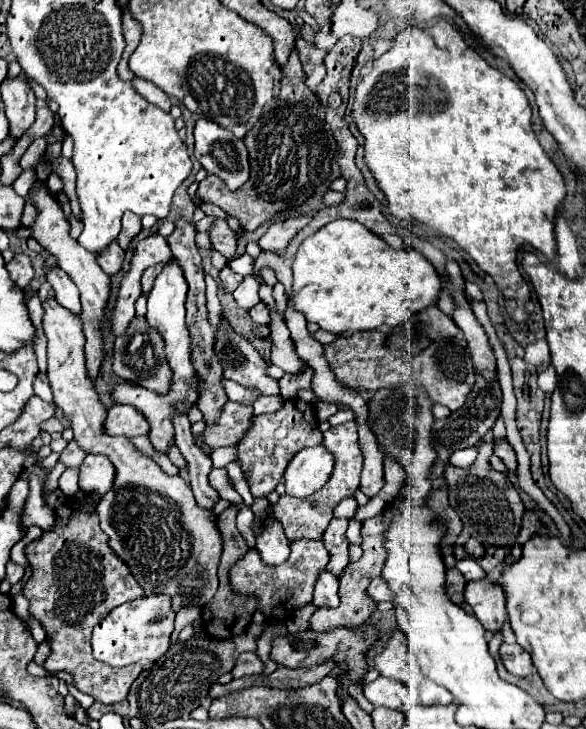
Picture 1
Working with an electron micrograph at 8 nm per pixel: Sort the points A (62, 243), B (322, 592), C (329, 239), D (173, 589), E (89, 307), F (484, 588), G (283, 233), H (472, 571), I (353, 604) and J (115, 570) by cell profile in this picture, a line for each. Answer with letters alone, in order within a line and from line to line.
A E
B
C
D
F
G
H
I
J

